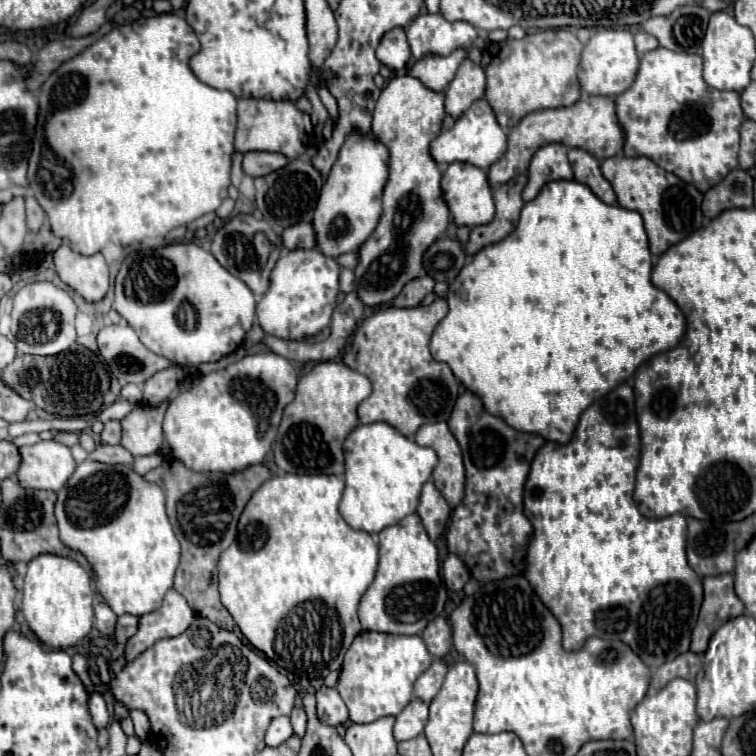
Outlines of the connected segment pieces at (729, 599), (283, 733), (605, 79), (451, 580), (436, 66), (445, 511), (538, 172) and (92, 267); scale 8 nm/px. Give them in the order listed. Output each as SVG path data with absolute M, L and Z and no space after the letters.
M731 574L705 578L703 588L705 588L705 600L691 638L691 652L695 654L703 654L707 650L707 642L715 632L715 626L719 624L721 616L741 616L745 610L743 602L737 598L733 590Z
M279 716L279 718L271 720L271 724L269 724L267 734L265 734L265 744L267 746L279 746L287 738L291 738L291 734L293 734L293 728L289 722L289 716Z
M605 28L595 32L583 48L579 64L579 84L585 94L619 96L635 80L639 70L639 56L635 50L633 34L625 28Z
M449 554L445 558L445 562L443 562L443 576L445 576L445 584L447 584L449 590L463 590L465 582L469 580L467 566L455 554Z
M455 50L449 56L425 56L423 60L417 60L417 64L411 68L411 76L419 76L419 80L423 80L427 88L445 90L447 84L453 80L457 66L465 58L467 50Z
M431 480L423 486L421 502L417 506L417 514L421 516L429 538L437 540L443 534L445 526L447 526L451 508L449 508L449 504L445 502L445 498L441 496L441 492L435 488L435 484Z
M545 144L535 152L529 166L529 182L523 190L523 200L531 202L549 180L571 180L573 168L567 160L567 146Z
M67 244L55 250L55 266L59 278L77 290L87 302L97 302L109 290L109 268L103 254L83 256Z

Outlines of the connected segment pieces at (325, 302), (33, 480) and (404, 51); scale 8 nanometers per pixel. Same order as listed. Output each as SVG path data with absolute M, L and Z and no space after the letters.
M317 248L285 252L271 272L271 288L257 304L257 320L261 328L283 340L301 340L321 334L331 324L331 314L337 306L339 274L341 266L337 264L337 258L325 256Z
M41 440L33 446L23 446L21 456L23 464L19 466L17 480L23 488L59 492L77 466L71 448L57 440Z
M393 28L383 34L377 46L377 58L381 64L389 66L391 70L405 68L407 60L411 58L411 50L409 50L409 42L403 28Z

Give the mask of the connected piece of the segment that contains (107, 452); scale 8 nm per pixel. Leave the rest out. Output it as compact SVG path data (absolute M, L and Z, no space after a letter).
M99 444L95 452L89 454L91 460L99 460L105 464L133 464L133 454L127 452L123 446L111 446L111 444Z

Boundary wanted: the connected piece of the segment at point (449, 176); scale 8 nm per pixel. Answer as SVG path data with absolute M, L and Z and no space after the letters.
M451 162L443 172L443 198L447 200L447 206L451 208L453 220L457 226L479 226L489 224L495 216L495 200L493 190L487 180L487 172L467 164L467 162Z

